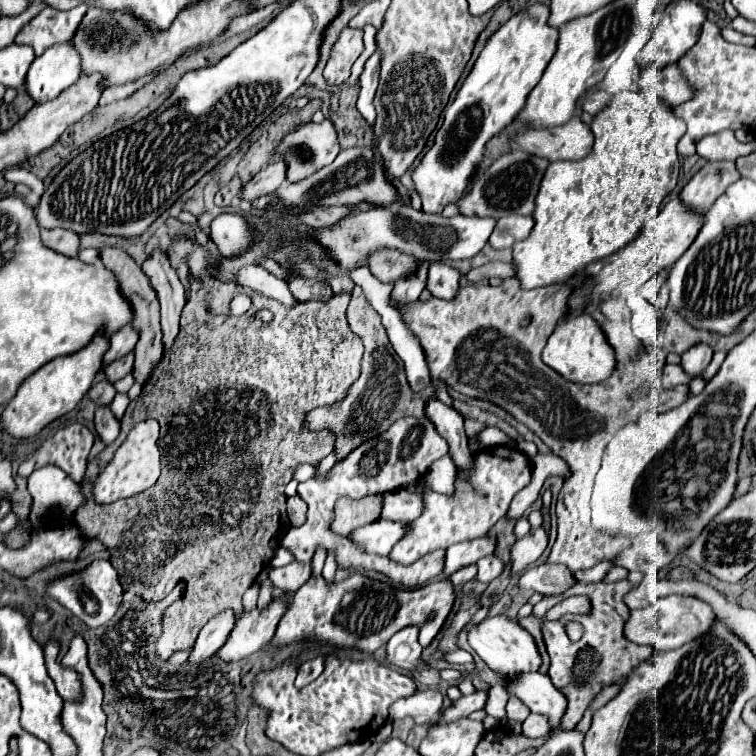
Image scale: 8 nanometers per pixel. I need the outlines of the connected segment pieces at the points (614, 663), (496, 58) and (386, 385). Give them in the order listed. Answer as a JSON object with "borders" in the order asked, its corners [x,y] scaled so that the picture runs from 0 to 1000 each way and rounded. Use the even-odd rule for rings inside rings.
{"borders":[[[[820,767],[815,772],[802,772],[802,770],[786,770],[786,772],[765,772],[765,778],[759,778],[759,783],[749,783],[751,788],[778,788],[783,796],[783,810],[778,815],[762,815],[765,825],[772,831],[772,839],[765,849],[757,849],[749,839],[749,820],[738,820],[738,823],[728,823],[720,820],[717,823],[717,839],[720,839],[720,849],[722,849],[722,860],[728,868],[728,899],[730,905],[749,921],[751,926],[751,939],[749,947],[743,950],[743,963],[759,963],[772,939],[778,937],[780,926],[804,905],[817,902],[823,905],[823,899],[828,899],[828,894],[833,892],[833,884],[844,881],[844,873],[854,870],[854,857],[841,854],[839,849],[825,844],[823,852],[823,828],[828,823],[828,817],[833,815],[833,807],[825,799],[825,788],[836,780],[836,772],[831,767]]],[[[704,5],[669,26],[646,50],[622,101],[606,119],[603,132],[590,146],[574,193],[545,228],[561,280],[585,280],[590,270],[606,265],[606,259],[616,254],[622,233],[638,212],[640,190],[667,172],[693,143],[696,127],[712,111],[722,85],[735,69],[738,40],[725,32],[725,21],[728,11],[722,5]]],[[[468,378],[466,384],[466,397],[460,405],[460,429],[463,429],[463,437],[484,458],[476,503],[468,505],[468,513],[463,513],[463,524],[458,524],[452,534],[442,534],[437,542],[418,540],[405,550],[405,566],[410,569],[442,566],[447,608],[452,608],[460,598],[466,598],[479,585],[503,574],[503,569],[505,571],[513,569],[513,563],[521,561],[526,553],[534,553],[534,550],[563,553],[563,529],[577,526],[577,513],[566,511],[563,516],[558,516],[558,521],[550,521],[550,529],[548,529],[548,521],[542,519],[537,508],[532,479],[526,476],[524,466],[516,460],[516,452],[511,450],[511,439],[500,423],[500,413],[495,413],[495,407],[484,397],[476,378]],[[500,548],[503,548],[503,558],[500,558]]]]}

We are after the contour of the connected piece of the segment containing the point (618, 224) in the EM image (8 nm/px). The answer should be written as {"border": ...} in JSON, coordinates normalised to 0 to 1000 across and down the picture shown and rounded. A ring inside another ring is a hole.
{"border":[[[825,119],[812,124],[807,138],[786,153],[780,172],[786,177],[786,196],[775,209],[762,214],[728,214],[709,259],[704,283],[709,294],[706,304],[696,317],[677,325],[683,365],[696,384],[746,373],[772,360],[780,347],[807,339],[833,323],[844,312],[857,275],[862,270],[876,270],[894,246],[899,225],[894,190],[905,180],[907,164],[892,153],[889,143],[881,140],[865,119]]]}

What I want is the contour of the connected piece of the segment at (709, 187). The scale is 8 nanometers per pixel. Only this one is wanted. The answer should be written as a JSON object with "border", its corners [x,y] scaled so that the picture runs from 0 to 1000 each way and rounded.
{"border":[[[955,212],[955,214],[934,214],[923,230],[905,246],[899,262],[921,280],[934,283],[939,272],[955,259],[955,254],[979,235],[974,217]]]}

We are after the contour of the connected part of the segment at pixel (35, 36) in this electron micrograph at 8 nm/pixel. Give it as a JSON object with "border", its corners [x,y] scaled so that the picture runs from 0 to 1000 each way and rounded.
{"border":[[[103,8],[90,16],[71,16],[58,11],[21,45],[19,56],[45,63],[45,71],[53,74],[61,63],[95,53],[114,13],[114,8]]]}

